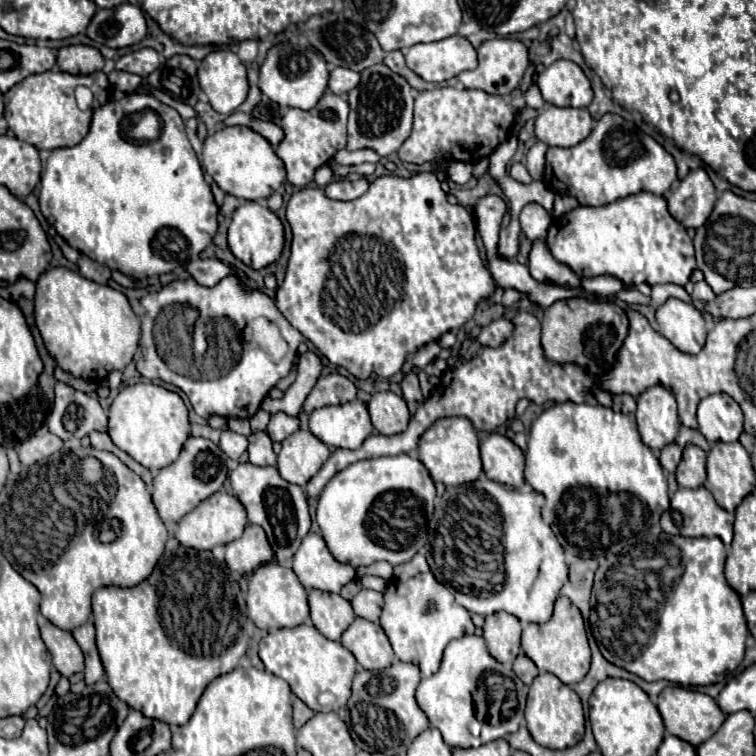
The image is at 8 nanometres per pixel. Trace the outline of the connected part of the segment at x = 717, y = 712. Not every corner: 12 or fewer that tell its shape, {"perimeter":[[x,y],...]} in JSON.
{"perimeter":[[667,686],[657,708],[665,730],[693,746],[725,720],[711,696]]}

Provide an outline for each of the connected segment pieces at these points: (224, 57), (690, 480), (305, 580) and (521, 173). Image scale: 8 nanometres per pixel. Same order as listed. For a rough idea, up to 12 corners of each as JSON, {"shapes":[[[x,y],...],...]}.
{"shapes":[[[231,50],[209,52],[197,68],[219,114],[247,98],[247,72]],[[695,444],[683,448],[675,472],[683,488],[703,486],[707,454]],[[323,536],[303,538],[293,570],[307,590],[339,592],[355,568],[337,562]],[[521,162],[512,164],[510,175],[517,182],[529,184],[527,168]]]}

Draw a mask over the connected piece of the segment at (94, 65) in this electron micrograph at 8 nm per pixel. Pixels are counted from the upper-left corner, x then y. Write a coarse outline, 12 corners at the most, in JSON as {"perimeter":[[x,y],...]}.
{"perimeter":[[63,46],[57,66],[69,74],[91,74],[103,68],[97,48]]}

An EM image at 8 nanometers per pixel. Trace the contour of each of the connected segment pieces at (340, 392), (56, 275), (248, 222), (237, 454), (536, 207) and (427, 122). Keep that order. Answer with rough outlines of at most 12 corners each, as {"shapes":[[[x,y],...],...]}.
{"shapes":[[[341,374],[317,380],[303,412],[355,400],[357,388]],[[39,276],[35,320],[57,364],[93,382],[133,360],[119,290]],[[245,200],[229,248],[247,266],[273,264],[285,246],[275,212]],[[221,432],[221,450],[239,460],[247,452],[247,438],[231,432]],[[541,204],[521,210],[521,230],[529,240],[545,240],[551,214]],[[469,88],[417,94],[403,162],[489,156],[515,106]]]}

